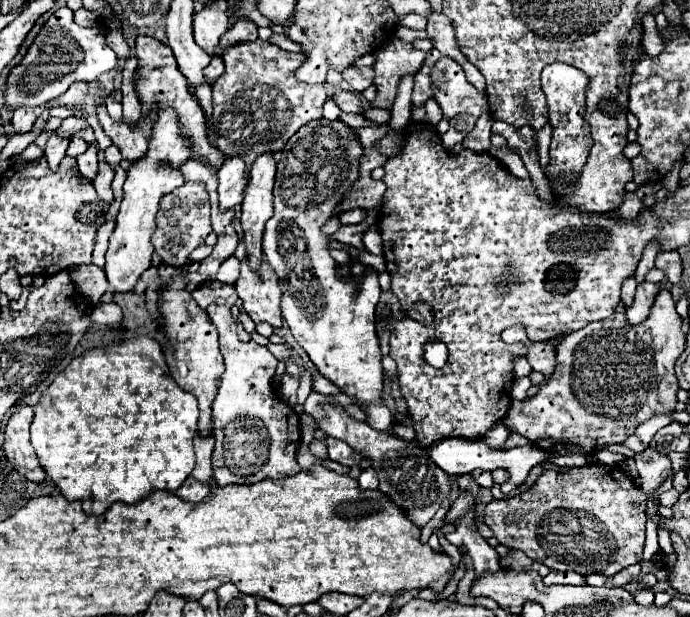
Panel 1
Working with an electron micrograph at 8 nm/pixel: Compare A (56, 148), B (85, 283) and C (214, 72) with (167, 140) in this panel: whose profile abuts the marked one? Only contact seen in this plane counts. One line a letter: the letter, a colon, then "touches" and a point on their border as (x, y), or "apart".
A: apart
B: touches (107, 279)
C: apart

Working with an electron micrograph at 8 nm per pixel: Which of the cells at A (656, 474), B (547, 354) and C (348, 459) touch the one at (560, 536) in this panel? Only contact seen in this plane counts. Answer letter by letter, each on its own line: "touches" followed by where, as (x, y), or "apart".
A: touches (644, 492)
B: apart
C: apart

